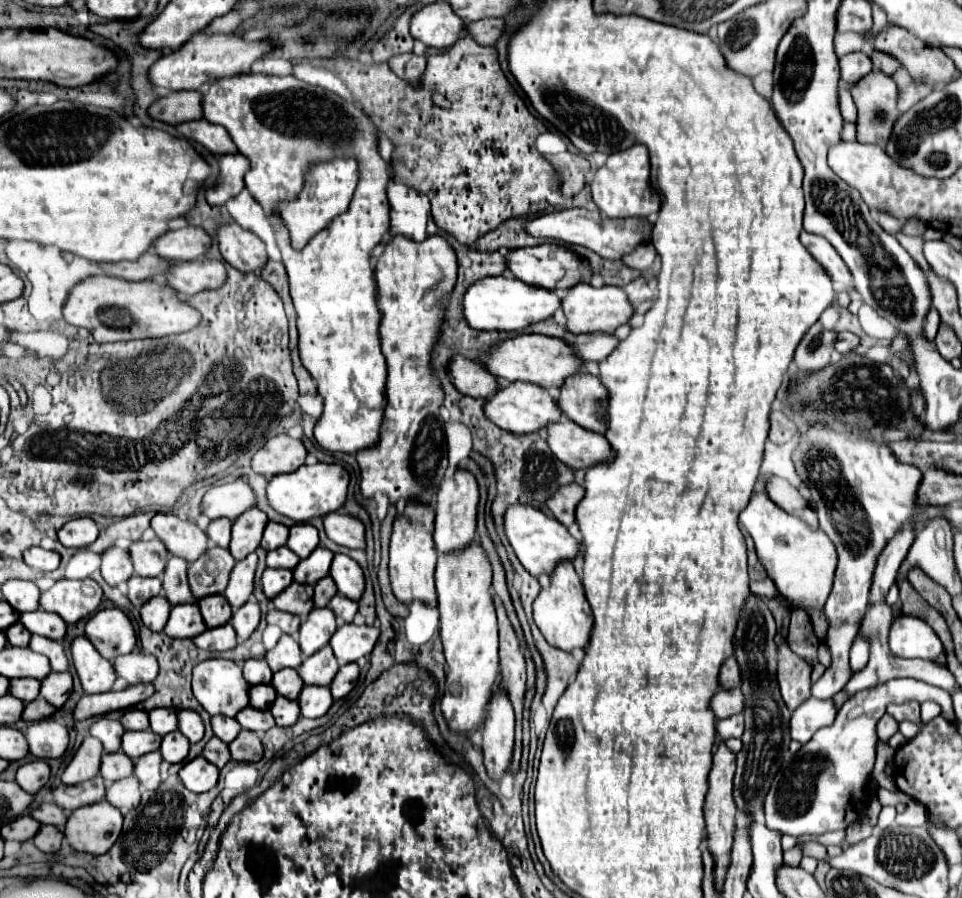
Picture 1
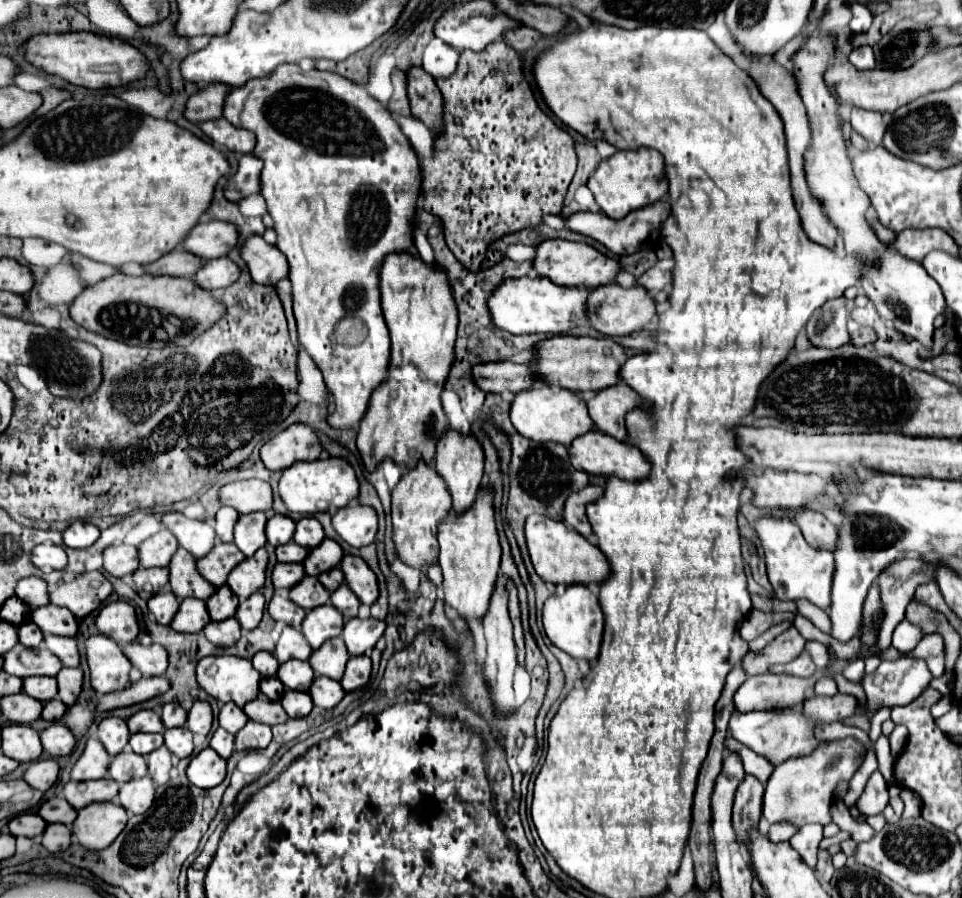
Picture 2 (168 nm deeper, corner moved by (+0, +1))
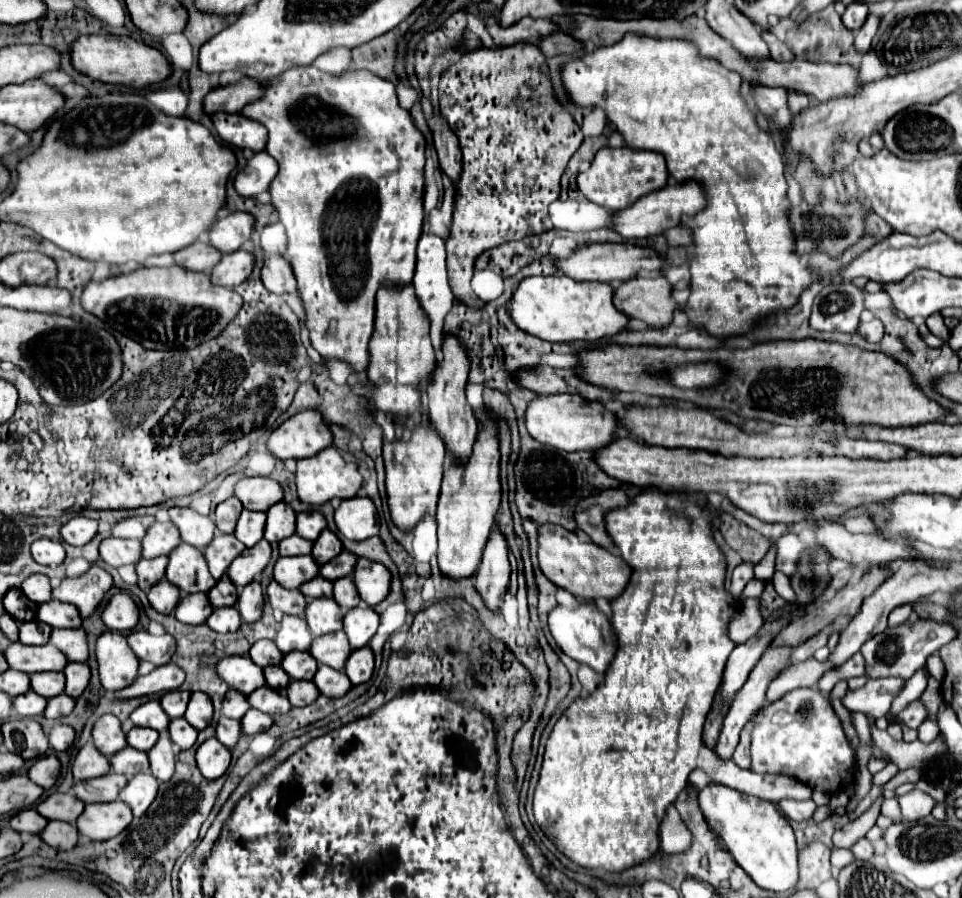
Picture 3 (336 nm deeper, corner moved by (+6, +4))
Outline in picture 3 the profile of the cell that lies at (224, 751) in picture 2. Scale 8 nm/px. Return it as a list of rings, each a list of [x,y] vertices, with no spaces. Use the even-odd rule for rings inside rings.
[[[221,717],[219,719],[219,725],[217,725],[217,739],[227,745],[229,749],[233,749],[241,737],[241,723],[235,721],[235,719],[227,719],[227,717]]]

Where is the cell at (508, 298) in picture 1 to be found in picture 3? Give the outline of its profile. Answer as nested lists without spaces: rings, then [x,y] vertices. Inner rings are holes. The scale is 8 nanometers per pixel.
[[[567,275],[527,277],[517,285],[509,313],[519,329],[525,329],[545,341],[593,343],[631,327],[631,319],[613,305],[613,293],[615,289],[609,283],[575,281]]]

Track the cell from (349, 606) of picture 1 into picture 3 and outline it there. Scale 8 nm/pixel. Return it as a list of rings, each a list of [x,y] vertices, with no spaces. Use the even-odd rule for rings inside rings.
[[[341,577],[335,581],[335,591],[333,591],[333,599],[341,605],[343,611],[349,611],[353,607],[357,607],[361,603],[361,597],[353,585],[353,577]]]

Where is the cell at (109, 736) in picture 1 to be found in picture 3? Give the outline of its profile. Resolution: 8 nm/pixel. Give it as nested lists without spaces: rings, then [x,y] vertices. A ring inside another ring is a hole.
[[[103,715],[97,719],[97,723],[93,727],[93,741],[95,741],[95,747],[105,757],[111,757],[113,753],[127,747],[125,733],[123,733],[121,723],[115,715]]]

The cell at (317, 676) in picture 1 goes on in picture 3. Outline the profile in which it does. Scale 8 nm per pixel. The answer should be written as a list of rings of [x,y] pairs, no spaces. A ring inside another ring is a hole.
[[[343,631],[329,633],[325,637],[317,637],[309,649],[309,653],[319,661],[333,669],[345,669],[345,661],[351,655],[349,641]]]

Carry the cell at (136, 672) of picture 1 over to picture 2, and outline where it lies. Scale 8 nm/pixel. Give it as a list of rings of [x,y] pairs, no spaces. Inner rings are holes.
[[[139,642],[133,644],[125,644],[121,646],[123,654],[129,658],[129,662],[139,668],[139,672],[145,678],[151,676],[163,676],[167,670],[167,652],[165,648],[161,648],[159,644],[151,644],[151,646],[141,646]]]

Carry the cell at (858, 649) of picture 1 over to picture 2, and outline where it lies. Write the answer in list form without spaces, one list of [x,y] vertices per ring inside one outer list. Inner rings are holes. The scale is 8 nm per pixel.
[[[855,660],[851,662],[845,670],[843,670],[843,676],[851,682],[859,682],[863,678],[863,670],[865,670],[865,662],[863,660]]]

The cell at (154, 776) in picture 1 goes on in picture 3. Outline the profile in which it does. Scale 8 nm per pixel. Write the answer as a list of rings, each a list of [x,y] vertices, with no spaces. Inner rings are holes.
[[[167,733],[159,735],[157,745],[153,745],[153,749],[149,751],[149,761],[151,761],[151,773],[159,781],[169,781],[173,777],[177,751],[173,747],[173,741],[169,741]]]

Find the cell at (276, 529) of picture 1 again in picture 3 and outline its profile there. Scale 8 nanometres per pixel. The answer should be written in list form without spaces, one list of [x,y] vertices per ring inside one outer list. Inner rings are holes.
[[[277,503],[267,511],[267,525],[265,525],[265,539],[269,543],[279,543],[285,537],[295,533],[295,511],[285,503]]]

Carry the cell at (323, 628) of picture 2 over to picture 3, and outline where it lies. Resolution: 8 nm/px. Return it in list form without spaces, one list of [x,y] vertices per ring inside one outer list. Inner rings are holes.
[[[311,599],[305,609],[305,619],[313,637],[335,633],[343,627],[341,607],[333,599]]]

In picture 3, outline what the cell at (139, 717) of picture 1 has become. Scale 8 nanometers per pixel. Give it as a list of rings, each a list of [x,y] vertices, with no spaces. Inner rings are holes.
[[[153,699],[153,701],[147,701],[143,703],[141,707],[137,707],[133,713],[131,713],[131,721],[133,725],[137,727],[151,727],[159,733],[165,733],[165,729],[169,727],[169,715],[161,709],[159,701]]]

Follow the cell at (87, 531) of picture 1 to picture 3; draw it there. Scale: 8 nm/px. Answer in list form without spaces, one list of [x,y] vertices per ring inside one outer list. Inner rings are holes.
[[[75,515],[61,527],[61,537],[69,545],[85,545],[97,535],[97,519],[85,515]]]

